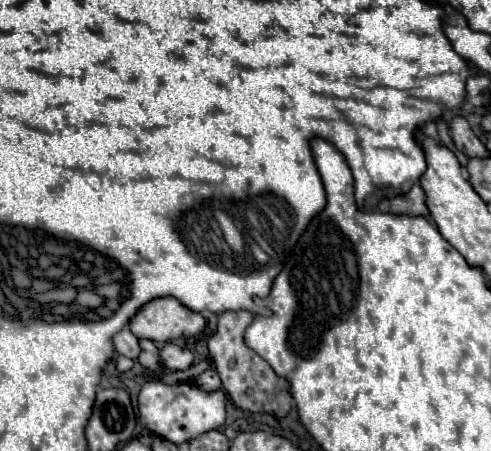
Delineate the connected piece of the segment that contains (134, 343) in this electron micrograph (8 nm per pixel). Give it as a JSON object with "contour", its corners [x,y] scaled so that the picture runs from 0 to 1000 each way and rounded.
{"contour":[[[253,725],[248,734],[240,734],[240,738],[228,747],[228,761],[232,761],[232,778],[244,783],[244,787],[253,787],[253,792],[277,796],[281,783],[285,783],[281,747],[273,747],[269,734],[261,734],[261,725]]]}

